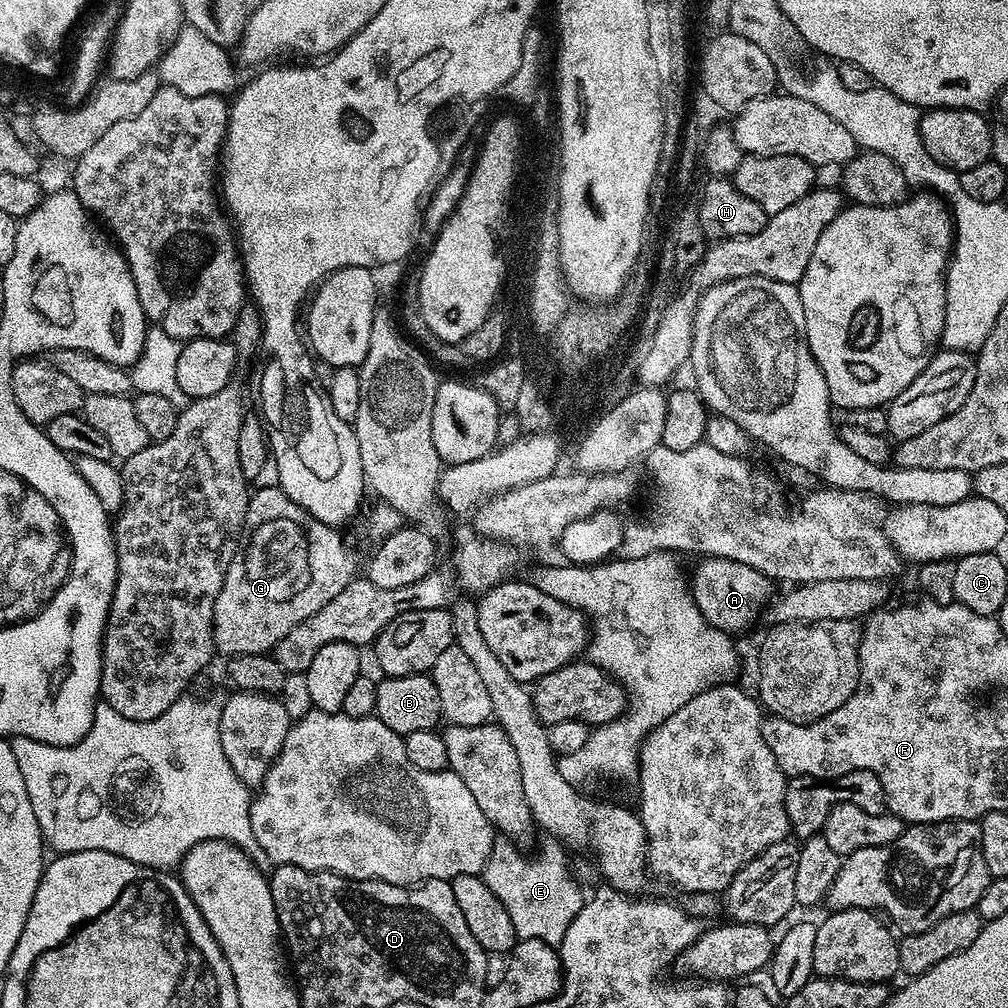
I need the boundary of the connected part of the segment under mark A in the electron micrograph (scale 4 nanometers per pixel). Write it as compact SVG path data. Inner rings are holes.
M720 556L703 557L690 574L690 591L703 618L709 625L729 634L750 625L763 613L774 594L773 581L752 566Z

